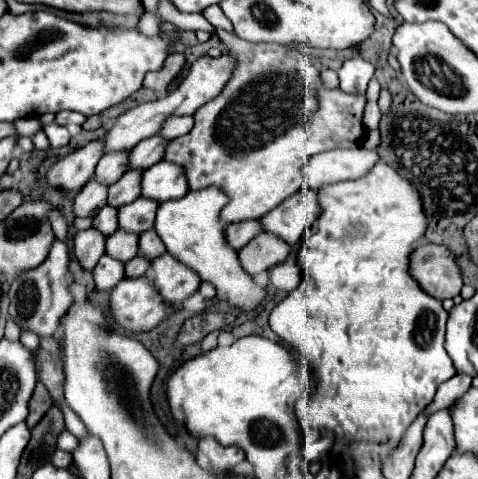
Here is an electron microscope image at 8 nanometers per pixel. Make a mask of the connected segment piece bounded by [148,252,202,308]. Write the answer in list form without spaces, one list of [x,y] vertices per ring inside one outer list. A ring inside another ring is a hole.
[[[168,252],[152,260],[148,276],[152,278],[162,298],[174,308],[194,294],[202,282],[200,276],[192,272],[192,268],[184,268],[184,264],[180,264],[174,256],[168,256]]]

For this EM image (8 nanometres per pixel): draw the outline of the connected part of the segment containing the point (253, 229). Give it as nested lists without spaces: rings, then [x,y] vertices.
[[[244,220],[236,224],[228,224],[226,228],[226,238],[234,250],[240,250],[258,234],[260,234],[260,220]]]

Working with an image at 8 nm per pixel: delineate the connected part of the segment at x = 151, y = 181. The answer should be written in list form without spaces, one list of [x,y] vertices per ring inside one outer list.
[[[160,160],[152,168],[144,172],[142,178],[142,196],[166,202],[172,198],[180,198],[188,192],[188,182],[184,170],[178,164]]]

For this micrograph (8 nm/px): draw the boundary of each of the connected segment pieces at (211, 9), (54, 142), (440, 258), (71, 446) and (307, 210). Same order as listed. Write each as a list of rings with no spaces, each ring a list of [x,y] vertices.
[[[208,6],[208,8],[204,8],[204,12],[202,12],[202,16],[214,26],[214,28],[224,28],[224,30],[228,30],[228,32],[232,32],[232,22],[224,16],[224,12],[222,12],[222,8],[220,6]]]
[[[54,122],[52,124],[46,124],[44,126],[44,132],[46,132],[52,148],[62,148],[62,146],[66,146],[70,142],[70,132],[64,126],[58,126]]]
[[[422,244],[412,252],[410,258],[410,274],[418,280],[418,284],[422,286],[424,292],[428,292],[430,296],[444,300],[444,298],[454,298],[456,294],[460,294],[462,288],[462,270],[456,264],[456,256],[440,244]]]
[[[66,430],[66,432],[62,432],[62,436],[58,438],[58,448],[66,450],[66,452],[74,452],[74,450],[76,450],[76,446],[78,446],[78,438],[76,438],[76,436],[72,436],[68,430]]]
[[[304,188],[294,196],[288,196],[266,216],[262,216],[262,228],[264,232],[280,236],[288,244],[296,244],[302,232],[308,226],[312,226],[318,218],[320,218],[320,204],[316,190]]]

